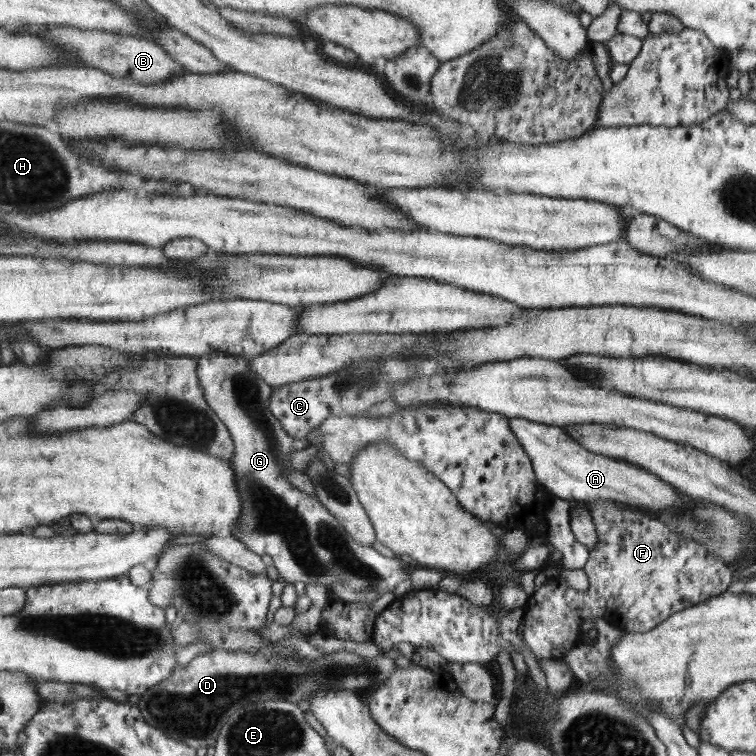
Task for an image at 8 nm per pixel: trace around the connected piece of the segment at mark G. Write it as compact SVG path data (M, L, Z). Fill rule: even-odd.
M214 351L198 359L197 377L205 399L215 415L227 426L235 444L231 466L236 471L237 487L241 492L242 512L237 526L231 535L238 538L250 552L267 554L274 561L279 577L286 582L323 584L331 591L336 583L348 584L356 592L375 591L380 595L393 593L400 582L410 579L397 558L386 558L374 548L362 546L348 534L341 523L330 514L329 509L315 497L289 482L285 468L292 467L289 461L291 452L306 449L310 442L294 438L283 429L281 422L273 415L271 404L272 387L256 374L249 361L242 356Z

